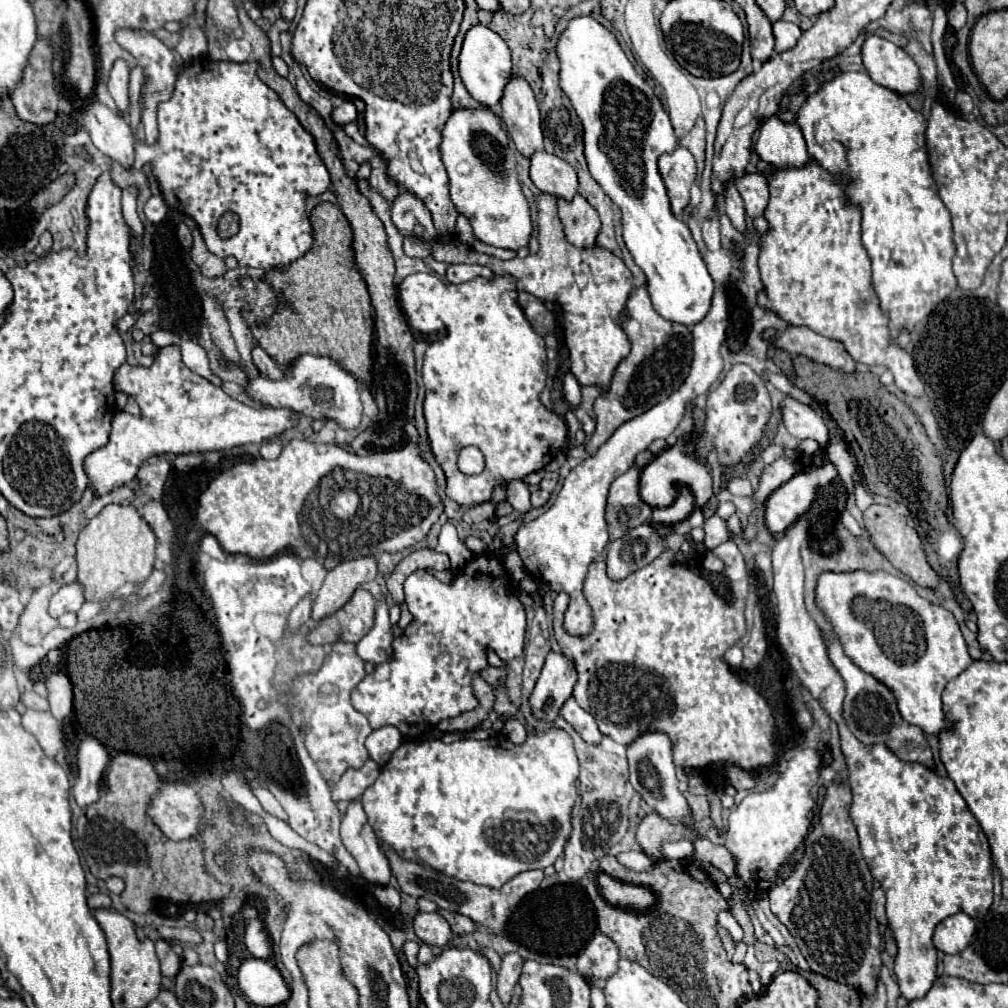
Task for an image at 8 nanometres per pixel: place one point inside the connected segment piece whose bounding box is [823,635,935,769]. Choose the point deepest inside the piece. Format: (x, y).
(870, 709)

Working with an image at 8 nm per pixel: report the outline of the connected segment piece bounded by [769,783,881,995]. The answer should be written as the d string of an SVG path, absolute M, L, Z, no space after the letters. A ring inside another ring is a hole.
M829 785L819 823L805 837L805 855L791 877L769 891L773 915L795 937L811 971L859 987L863 995L875 991L879 957L879 923L871 911L873 877L861 855L855 825L849 817L851 789Z

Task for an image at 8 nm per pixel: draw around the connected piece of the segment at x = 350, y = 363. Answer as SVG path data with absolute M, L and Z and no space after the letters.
M321 203L313 209L311 225L315 227L315 243L311 251L293 261L285 273L275 269L267 275L267 281L281 291L285 307L281 313L275 313L265 327L253 329L253 335L267 355L271 355L283 367L289 367L299 355L305 353L329 357L339 361L345 371L371 389L371 299L361 273L355 269L351 225L341 209L331 203Z

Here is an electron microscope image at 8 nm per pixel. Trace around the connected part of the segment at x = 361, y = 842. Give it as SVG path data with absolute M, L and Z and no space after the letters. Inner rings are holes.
M351 799L341 823L341 839L349 853L355 857L361 875L375 885L389 885L389 861L383 855L377 837L367 821L361 799Z

